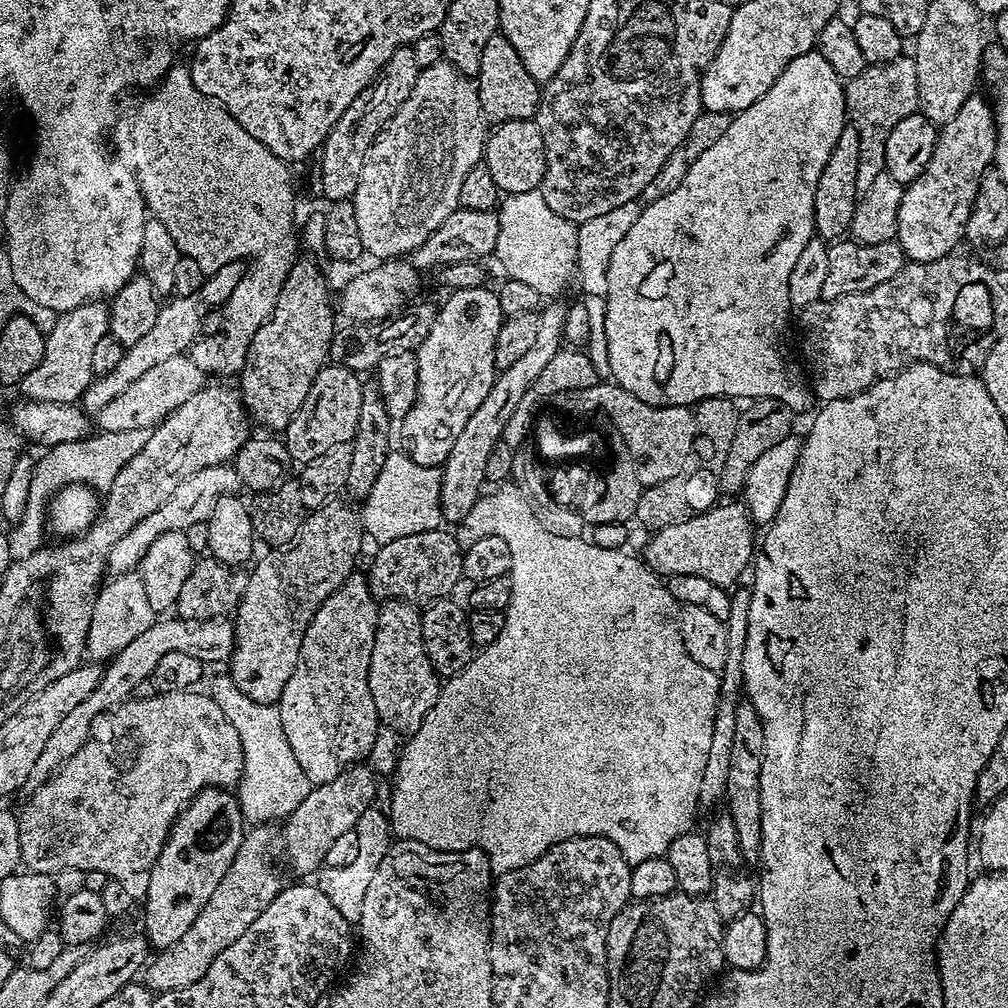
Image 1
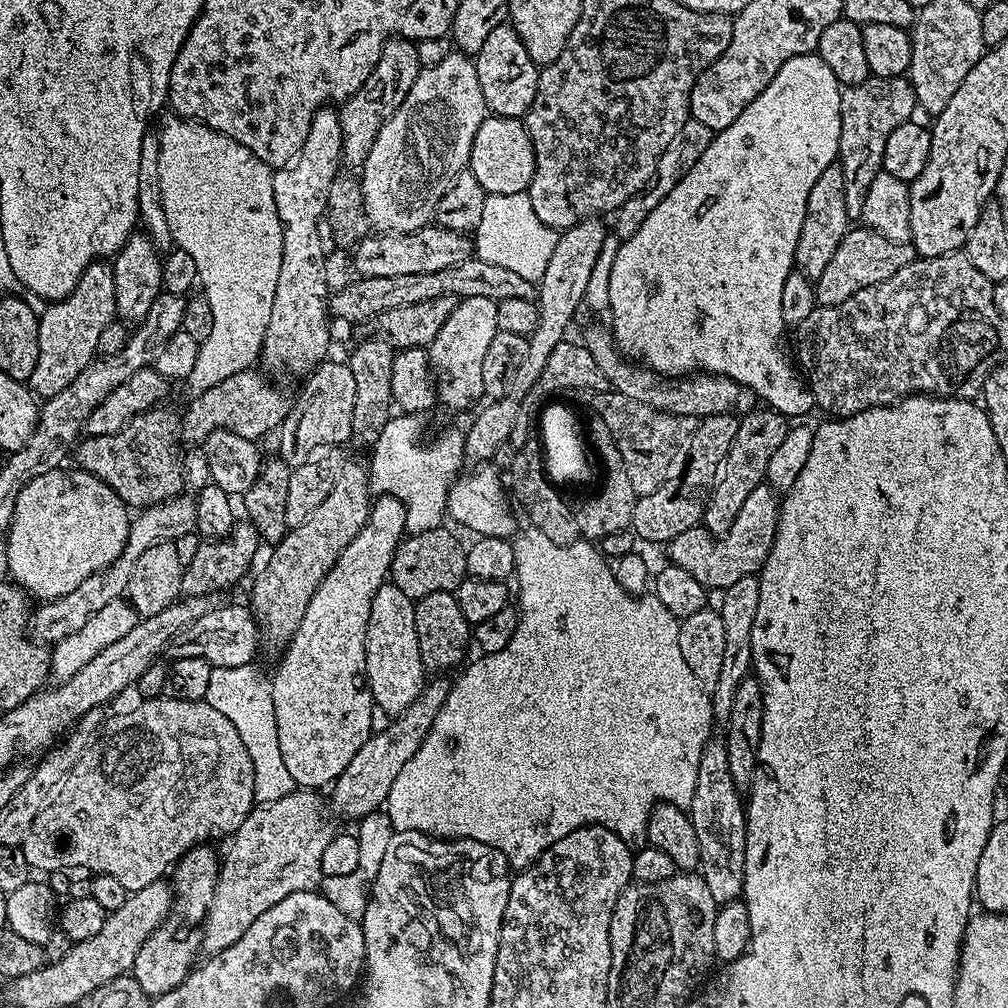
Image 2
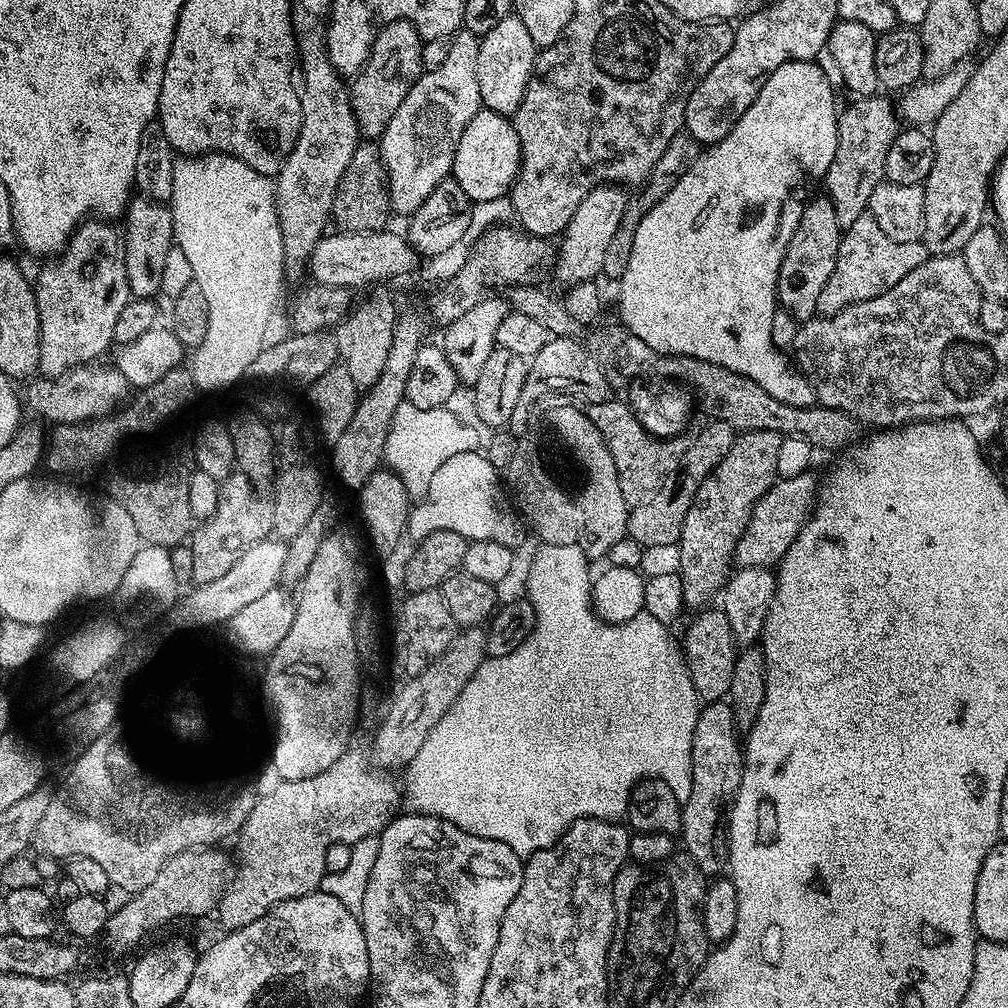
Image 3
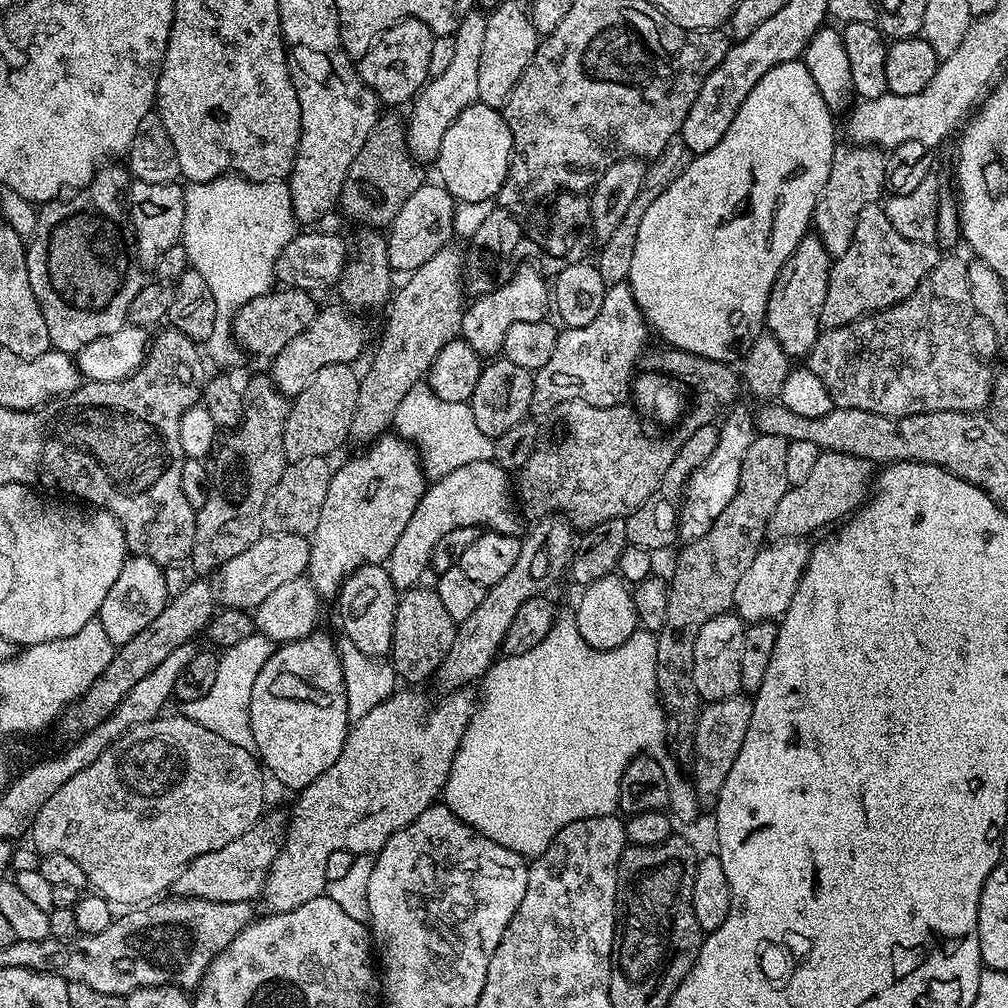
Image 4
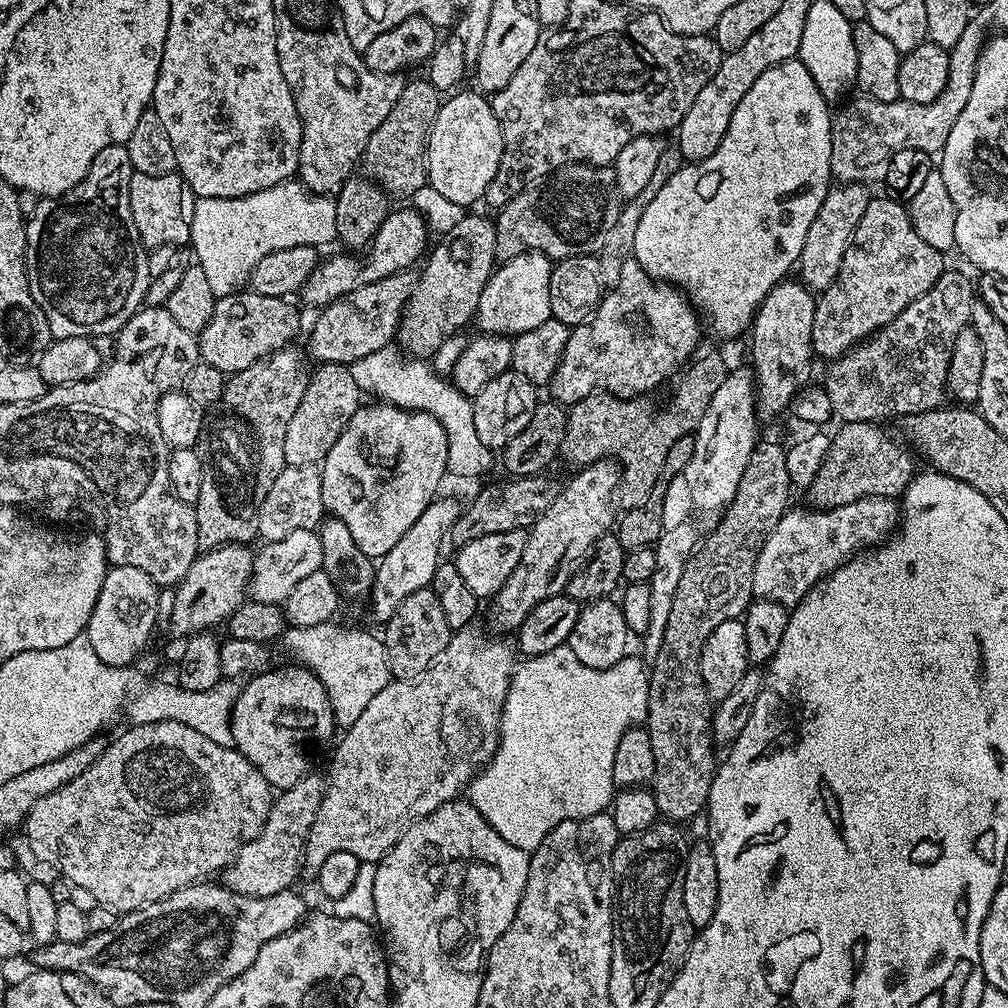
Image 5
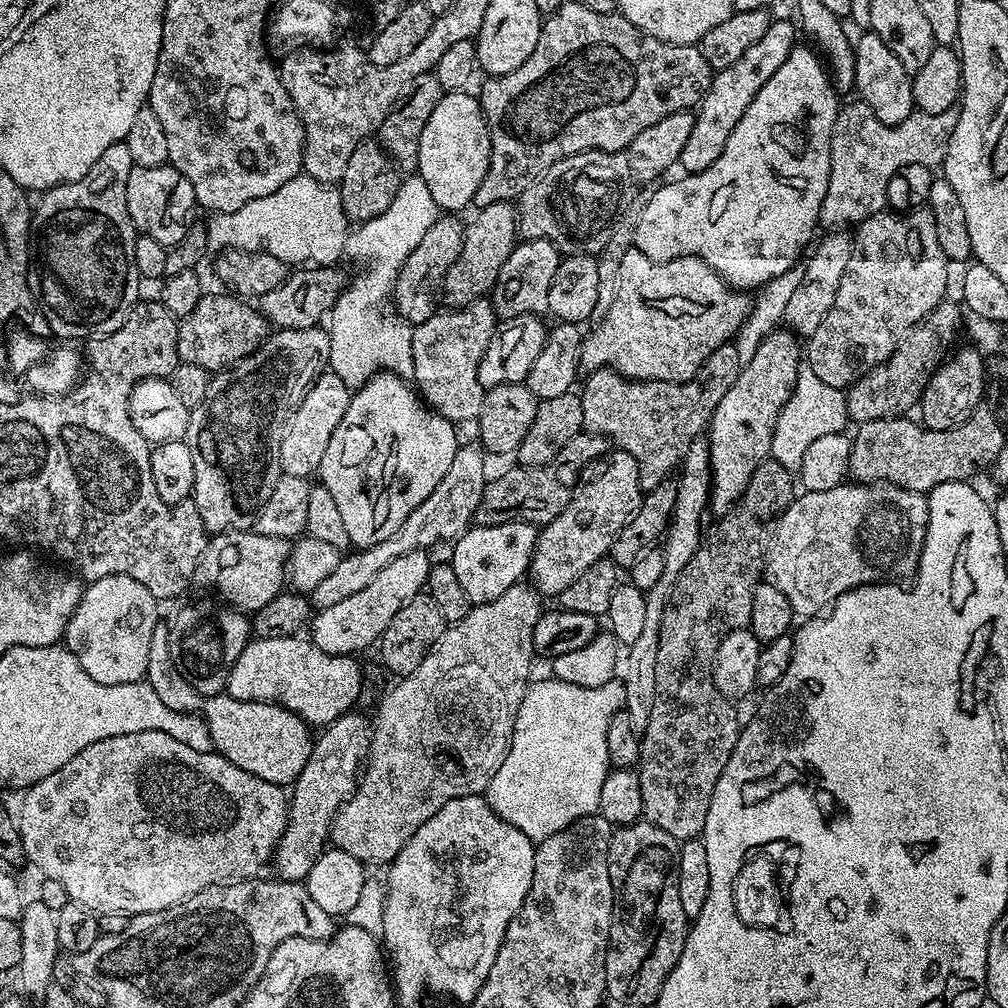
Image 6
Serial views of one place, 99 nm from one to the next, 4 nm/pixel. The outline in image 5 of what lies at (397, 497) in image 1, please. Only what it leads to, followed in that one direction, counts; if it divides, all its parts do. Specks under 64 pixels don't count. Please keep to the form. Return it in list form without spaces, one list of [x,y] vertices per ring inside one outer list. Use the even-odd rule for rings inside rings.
[[[389,346],[356,360],[350,367],[361,393],[377,392],[381,401],[395,408],[425,412],[438,420],[442,430],[446,430],[446,458],[451,475],[480,476],[491,470],[494,452],[486,446],[486,442],[482,442],[482,438],[478,438],[472,400],[436,372],[431,363],[407,355],[399,347]]]

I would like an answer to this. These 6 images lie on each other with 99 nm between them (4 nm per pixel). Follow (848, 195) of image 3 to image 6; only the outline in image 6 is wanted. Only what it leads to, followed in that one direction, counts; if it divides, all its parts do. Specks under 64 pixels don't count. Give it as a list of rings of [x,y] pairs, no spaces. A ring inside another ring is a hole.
[[[832,230],[824,235],[828,236],[821,235],[803,261],[802,282],[791,295],[783,317],[783,323],[800,338],[812,336],[822,323],[822,318],[830,314],[830,306],[834,306],[834,298],[838,295],[838,286],[842,282],[842,274],[846,274],[846,262],[850,262],[852,236],[844,230]]]

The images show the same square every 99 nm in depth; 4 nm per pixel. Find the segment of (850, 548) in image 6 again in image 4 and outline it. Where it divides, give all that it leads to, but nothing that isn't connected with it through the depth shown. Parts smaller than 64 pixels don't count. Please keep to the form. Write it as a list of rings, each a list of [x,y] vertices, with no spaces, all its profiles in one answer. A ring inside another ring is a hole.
[[[804,538],[778,540],[760,549],[734,590],[732,608],[741,620],[748,624],[759,620],[779,621],[790,606],[790,598],[794,598],[796,587],[804,573],[810,551],[808,543]]]

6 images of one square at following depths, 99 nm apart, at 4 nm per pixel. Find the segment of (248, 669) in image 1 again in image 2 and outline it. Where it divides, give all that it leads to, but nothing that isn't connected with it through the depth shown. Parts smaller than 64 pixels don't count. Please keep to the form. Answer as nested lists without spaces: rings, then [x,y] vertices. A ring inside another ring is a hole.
[[[345,459],[336,475],[334,490],[326,494],[318,510],[314,510],[314,514],[306,518],[306,522],[302,522],[296,528],[289,528],[280,543],[271,549],[272,557],[257,574],[256,581],[252,584],[252,600],[250,599],[252,615],[256,617],[256,622],[260,626],[260,635],[265,645],[269,644],[277,650],[287,648],[302,622],[303,615],[306,614],[306,606],[310,606],[310,598],[314,598],[314,590],[318,590],[322,578],[326,578],[326,574],[332,569],[342,550],[346,550],[346,546],[350,546],[350,542],[354,542],[356,535],[366,526],[368,516],[372,513],[373,503],[374,493],[368,483],[367,463],[363,459],[361,461]]]

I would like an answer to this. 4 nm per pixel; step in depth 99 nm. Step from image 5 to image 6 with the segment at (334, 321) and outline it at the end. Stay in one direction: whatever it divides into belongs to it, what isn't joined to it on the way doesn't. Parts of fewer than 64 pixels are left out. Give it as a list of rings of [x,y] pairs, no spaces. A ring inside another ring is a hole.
[[[440,214],[430,226],[430,230],[422,234],[422,242],[414,246],[414,250],[408,255],[396,276],[394,310],[413,326],[426,322],[432,317],[438,306],[435,304],[436,295],[441,295],[446,274],[460,256],[465,225],[459,224],[456,220],[459,219],[455,215]]]

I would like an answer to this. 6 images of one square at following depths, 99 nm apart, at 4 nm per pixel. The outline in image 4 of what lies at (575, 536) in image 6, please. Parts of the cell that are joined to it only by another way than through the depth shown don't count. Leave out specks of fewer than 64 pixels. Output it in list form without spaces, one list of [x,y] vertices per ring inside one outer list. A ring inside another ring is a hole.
[[[560,514],[545,515],[536,522],[532,533],[521,539],[518,559],[514,561],[513,568],[504,575],[502,582],[494,582],[494,586],[486,589],[478,610],[474,610],[470,618],[457,623],[454,646],[450,646],[450,654],[446,654],[434,677],[435,683],[440,683],[444,690],[460,690],[471,680],[479,681],[501,655],[506,629],[510,622],[514,622],[514,614],[518,614],[522,602],[547,593],[547,588],[563,572],[565,575],[574,551],[573,527]]]

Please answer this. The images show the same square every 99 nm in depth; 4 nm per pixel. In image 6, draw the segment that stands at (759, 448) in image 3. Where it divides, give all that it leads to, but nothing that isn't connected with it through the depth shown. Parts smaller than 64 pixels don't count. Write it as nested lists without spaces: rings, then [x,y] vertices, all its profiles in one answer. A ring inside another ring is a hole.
[[[773,458],[763,460],[758,466],[758,470],[754,470],[754,478],[750,478],[750,484],[746,486],[746,490],[740,495],[740,501],[734,505],[730,512],[723,513],[719,517],[720,525],[713,530],[712,537],[709,540],[707,537],[706,543],[696,551],[694,558],[690,558],[690,562],[686,562],[686,570],[682,570],[682,574],[678,574],[678,578],[672,587],[672,593],[668,595],[666,610],[662,614],[662,624],[658,634],[658,666],[654,666],[654,710],[650,710],[650,722],[646,722],[646,730],[640,737],[638,771],[640,773],[640,785],[642,786],[643,819],[649,824],[658,826],[658,830],[666,830],[666,834],[670,834],[675,840],[681,842],[695,840],[703,833],[706,826],[706,810],[710,810],[710,798],[714,794],[714,786],[718,786],[718,778],[722,774],[722,770],[726,770],[726,762],[730,762],[730,754],[740,737],[742,720],[736,717],[737,705],[733,701],[726,699],[718,690],[718,686],[714,686],[712,663],[722,638],[726,638],[726,634],[730,634],[734,630],[748,627],[750,606],[754,602],[754,590],[762,582],[764,561],[767,560],[768,548],[772,545],[772,529],[776,521],[780,519],[780,515],[792,505],[794,499],[792,484],[794,488],[794,476],[789,468],[780,465]]]

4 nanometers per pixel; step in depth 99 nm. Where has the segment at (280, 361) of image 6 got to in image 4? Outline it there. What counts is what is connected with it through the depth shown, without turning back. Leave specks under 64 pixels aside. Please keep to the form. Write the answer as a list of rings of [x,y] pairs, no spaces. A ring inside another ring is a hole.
[[[267,375],[256,376],[246,387],[246,403],[244,417],[235,428],[227,433],[228,436],[215,445],[210,456],[210,479],[208,482],[208,497],[206,506],[196,513],[196,529],[194,530],[194,546],[190,557],[190,565],[200,578],[207,577],[207,572],[215,573],[224,567],[230,558],[242,554],[242,550],[250,550],[254,542],[265,535],[262,526],[262,506],[266,502],[268,492],[282,478],[286,457],[284,455],[284,431],[286,418],[290,407],[289,397],[283,396]]]

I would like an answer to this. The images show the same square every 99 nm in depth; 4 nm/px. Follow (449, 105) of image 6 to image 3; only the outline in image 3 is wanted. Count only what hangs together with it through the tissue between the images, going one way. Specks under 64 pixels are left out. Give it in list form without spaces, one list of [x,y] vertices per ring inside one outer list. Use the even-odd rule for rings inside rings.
[[[481,107],[470,122],[466,122],[466,130],[462,130],[462,138],[458,138],[458,146],[452,163],[451,179],[466,190],[469,200],[473,202],[490,202],[491,199],[507,197],[512,190],[512,183],[520,169],[520,143],[509,117],[498,114],[494,110]]]

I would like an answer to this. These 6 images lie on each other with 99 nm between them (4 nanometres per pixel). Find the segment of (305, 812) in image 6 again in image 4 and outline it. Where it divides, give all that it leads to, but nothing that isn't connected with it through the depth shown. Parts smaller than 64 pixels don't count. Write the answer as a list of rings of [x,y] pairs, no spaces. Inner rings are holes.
[[[272,809],[264,813],[255,826],[221,850],[202,854],[180,872],[172,890],[177,897],[196,897],[216,902],[252,902],[263,893],[273,860],[287,831],[287,813]]]

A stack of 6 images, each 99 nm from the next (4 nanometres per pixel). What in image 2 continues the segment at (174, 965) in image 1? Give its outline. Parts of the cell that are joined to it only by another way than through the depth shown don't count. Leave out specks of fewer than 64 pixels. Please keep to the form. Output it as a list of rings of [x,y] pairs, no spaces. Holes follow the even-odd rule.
[[[297,790],[286,794],[286,798],[257,803],[242,822],[242,826],[238,826],[238,830],[231,833],[232,845],[229,846],[228,853],[223,853],[220,873],[214,886],[214,898],[209,902],[203,917],[202,948],[208,956],[234,946],[234,942],[238,942],[238,938],[242,938],[242,934],[250,930],[251,924],[262,914],[266,914],[270,906],[278,906],[282,898],[290,898],[290,894],[295,892],[311,892],[321,887],[322,850],[329,845],[334,828],[329,805],[325,797],[323,800],[320,796],[323,795],[316,790]]]

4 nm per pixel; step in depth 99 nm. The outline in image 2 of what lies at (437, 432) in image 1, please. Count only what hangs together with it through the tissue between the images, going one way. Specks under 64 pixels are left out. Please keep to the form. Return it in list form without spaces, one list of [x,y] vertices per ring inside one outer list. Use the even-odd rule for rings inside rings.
[[[466,298],[446,318],[446,326],[438,330],[438,338],[430,345],[432,370],[436,378],[436,395],[448,408],[468,408],[484,396],[482,358],[497,331],[496,301],[490,298]]]

